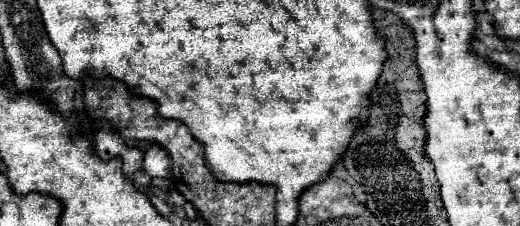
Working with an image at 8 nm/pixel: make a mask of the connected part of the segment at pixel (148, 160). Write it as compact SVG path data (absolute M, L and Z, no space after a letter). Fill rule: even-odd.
M152 144L151 148L146 151L142 170L150 176L170 176L170 156L166 156L166 150L159 144Z

